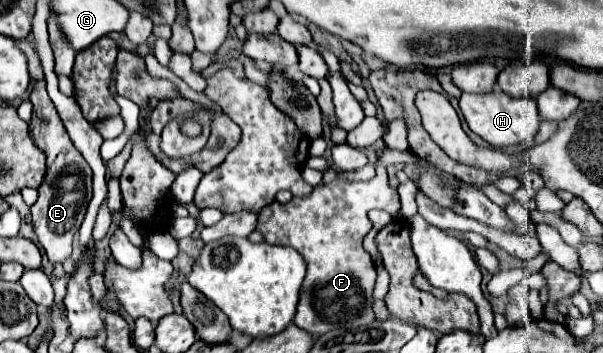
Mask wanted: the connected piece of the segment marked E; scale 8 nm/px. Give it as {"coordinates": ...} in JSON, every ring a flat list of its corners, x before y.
{"coordinates":[[34,83,30,93,34,115,30,123,32,141,34,145,44,151,46,155,46,177,44,185,38,187,38,201,30,207,32,209,32,225,38,235,40,245,46,249,46,255,52,263,64,263,72,255,72,237,78,231,86,205,92,199,92,169,84,161,82,153,74,147,68,137,68,131,46,93,46,83]]}

